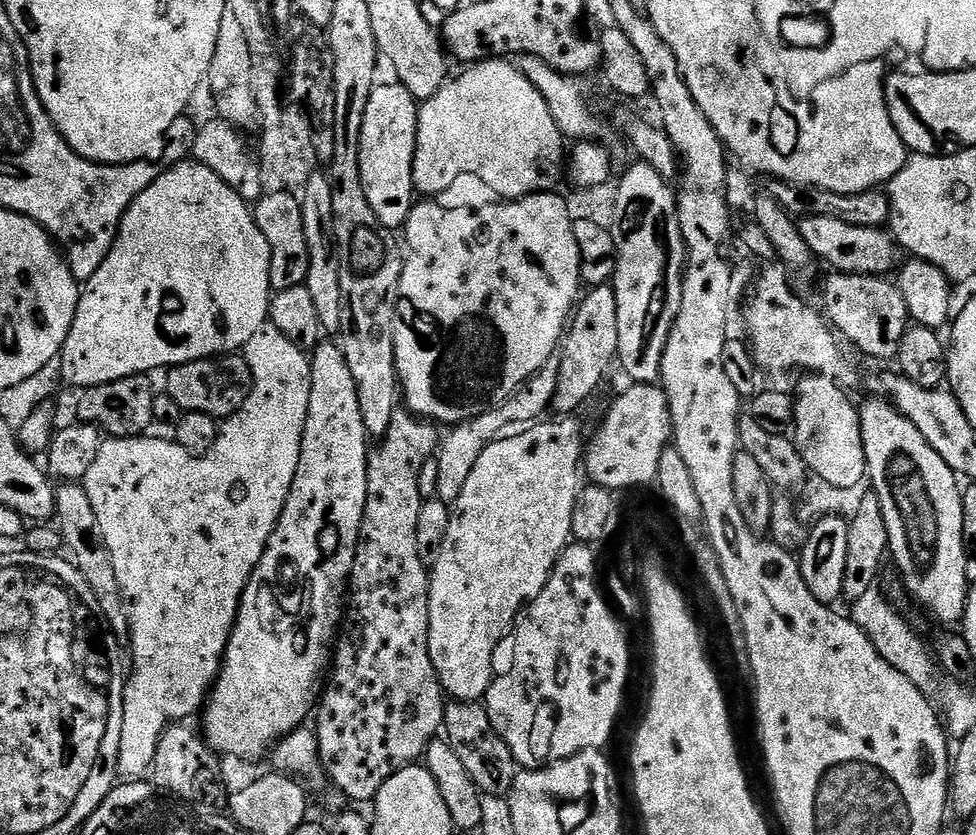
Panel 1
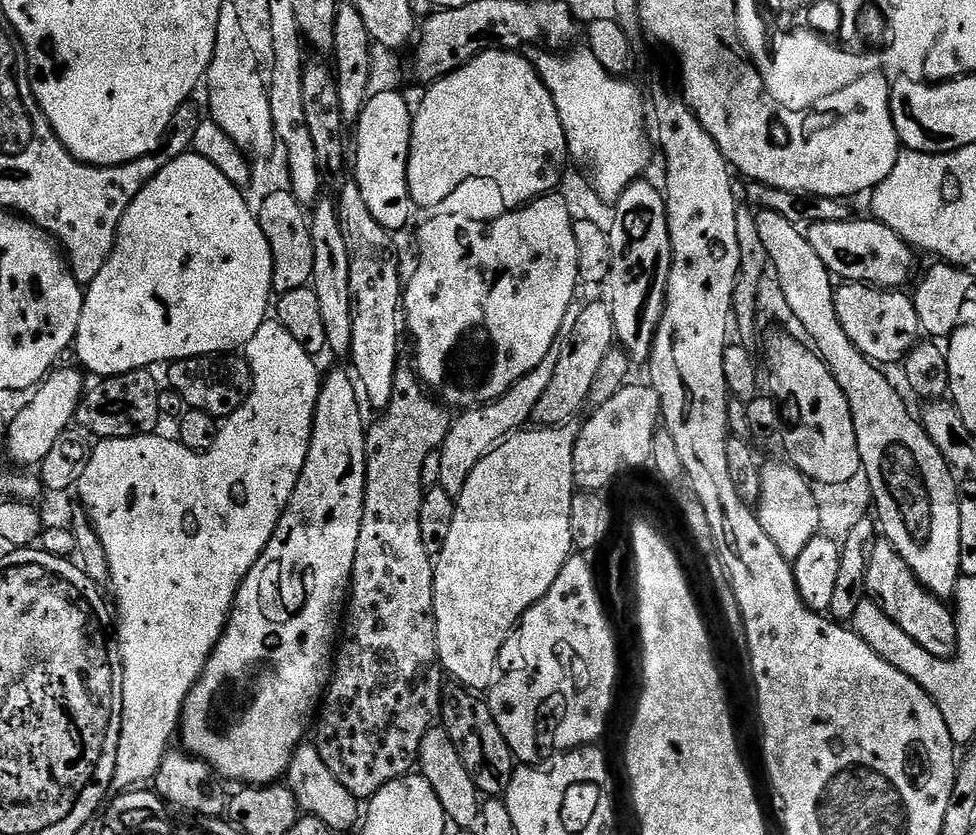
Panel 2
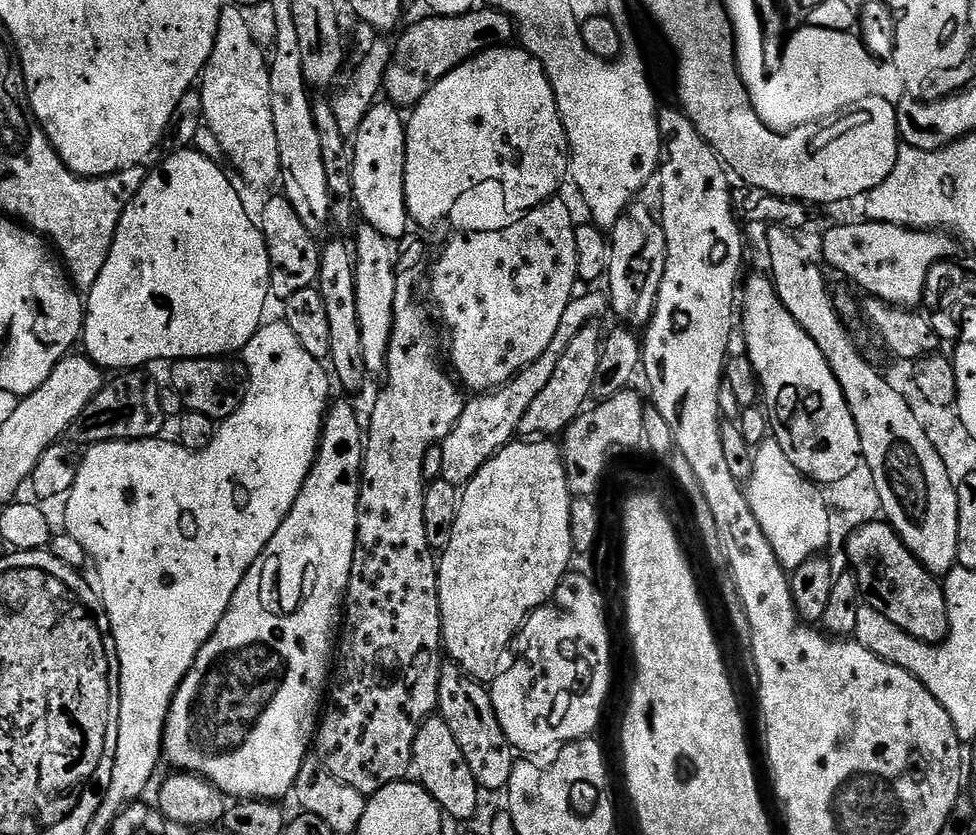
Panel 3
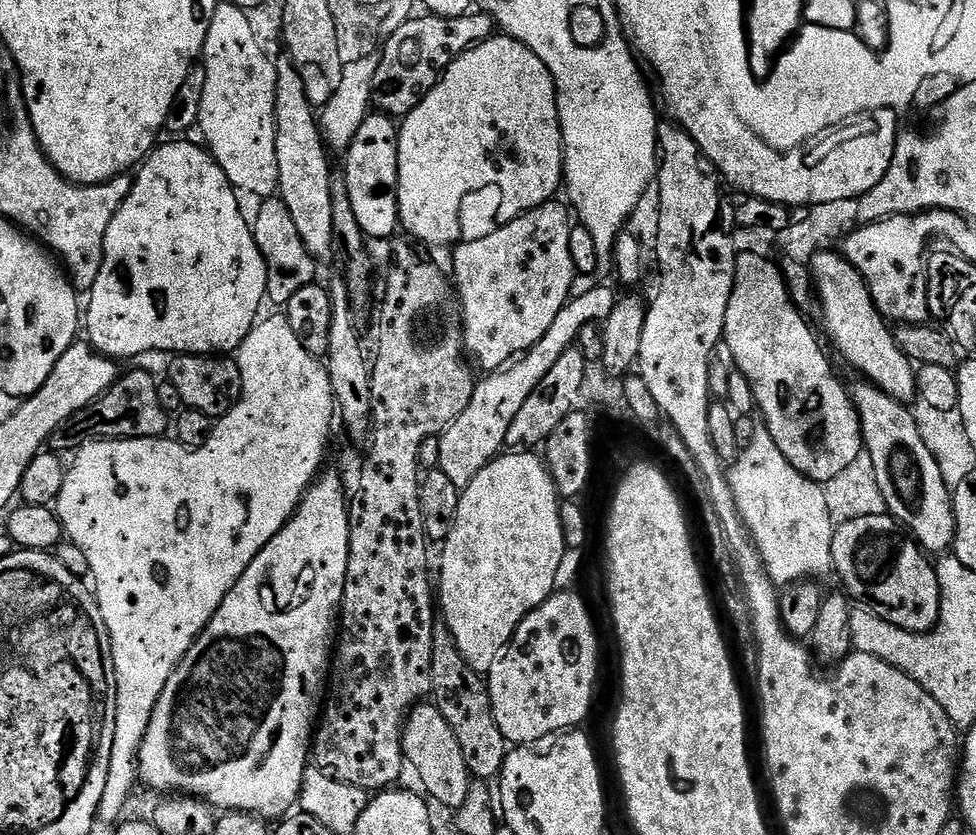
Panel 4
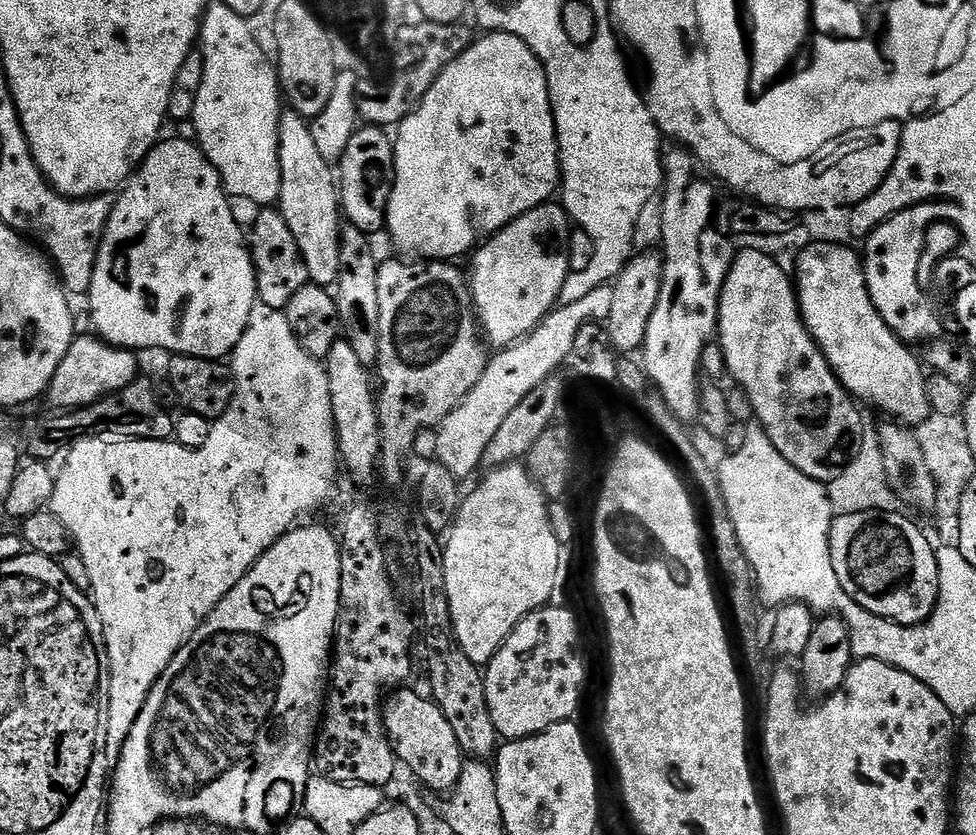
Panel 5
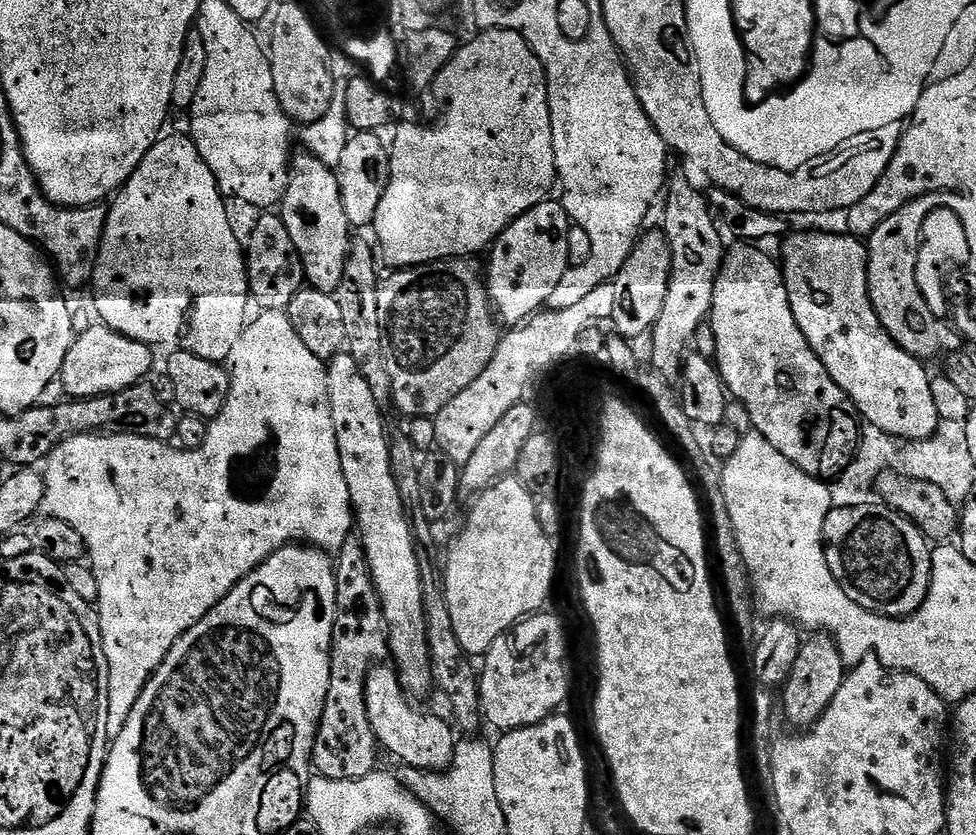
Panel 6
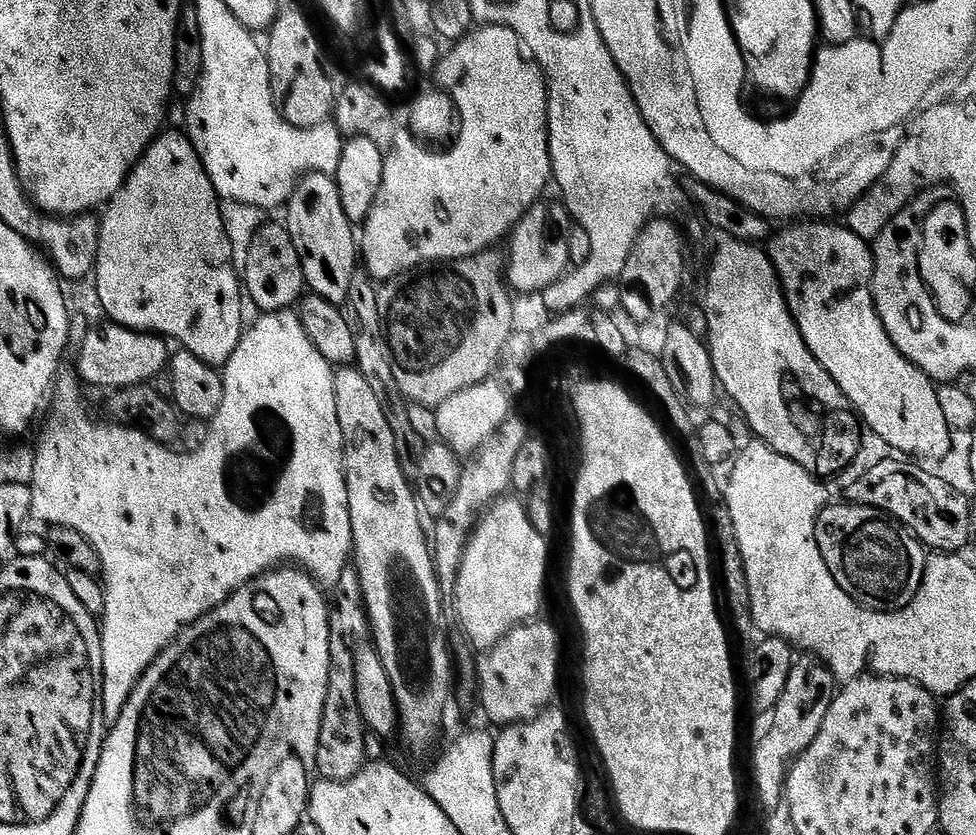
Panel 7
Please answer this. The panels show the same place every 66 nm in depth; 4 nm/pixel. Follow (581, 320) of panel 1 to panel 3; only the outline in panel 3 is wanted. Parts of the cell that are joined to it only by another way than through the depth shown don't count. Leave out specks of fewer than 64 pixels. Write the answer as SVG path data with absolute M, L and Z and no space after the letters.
M596 326L584 328L574 334L574 338L570 338L566 350L558 358L558 366L554 366L554 375L550 377L550 382L546 382L538 398L534 398L534 402L530 402L530 407L526 409L526 414L522 414L519 431L521 437L559 437L564 429L569 428L576 421L576 417L585 411L586 403L592 394L591 386L598 367L601 343L602 332L599 332Z

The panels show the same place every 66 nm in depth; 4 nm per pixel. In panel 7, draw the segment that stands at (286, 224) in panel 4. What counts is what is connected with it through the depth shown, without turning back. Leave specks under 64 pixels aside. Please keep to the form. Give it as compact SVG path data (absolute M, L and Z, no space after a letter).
M265 223L254 238L242 271L242 284L247 299L255 302L264 314L291 309L305 295L306 285L299 254L283 223Z

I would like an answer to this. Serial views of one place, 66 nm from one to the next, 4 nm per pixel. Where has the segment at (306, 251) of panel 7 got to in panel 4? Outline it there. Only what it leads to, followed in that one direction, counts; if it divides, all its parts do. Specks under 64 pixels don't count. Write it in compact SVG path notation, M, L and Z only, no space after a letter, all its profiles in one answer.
M287 56L276 61L276 157L280 187L278 194L287 204L298 234L313 257L323 260L332 256L333 249L333 199L330 198L332 170L326 154L317 115L306 98L302 78Z

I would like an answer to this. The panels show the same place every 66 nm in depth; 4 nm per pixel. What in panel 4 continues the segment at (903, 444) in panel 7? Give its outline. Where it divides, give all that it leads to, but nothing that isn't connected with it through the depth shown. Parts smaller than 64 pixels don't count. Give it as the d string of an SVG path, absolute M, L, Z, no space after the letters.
M839 251L820 252L810 260L812 283L819 311L824 311L824 328L840 356L870 384L877 384L890 398L911 405L917 399L916 368L902 354L893 329L889 327L872 300L860 272Z

